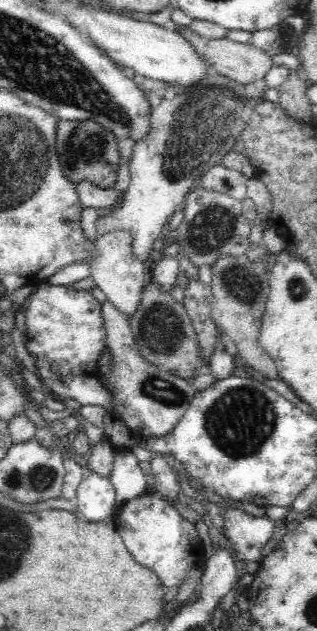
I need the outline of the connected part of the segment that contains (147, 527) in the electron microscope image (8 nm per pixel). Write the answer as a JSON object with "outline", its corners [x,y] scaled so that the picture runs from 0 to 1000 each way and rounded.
{"outline":[[[461,780],[401,794],[379,803],[360,830],[404,876],[448,899],[476,902],[524,933],[562,933],[587,921],[606,899],[640,884],[615,853],[612,832],[574,821],[555,807],[524,799],[505,786]]]}

